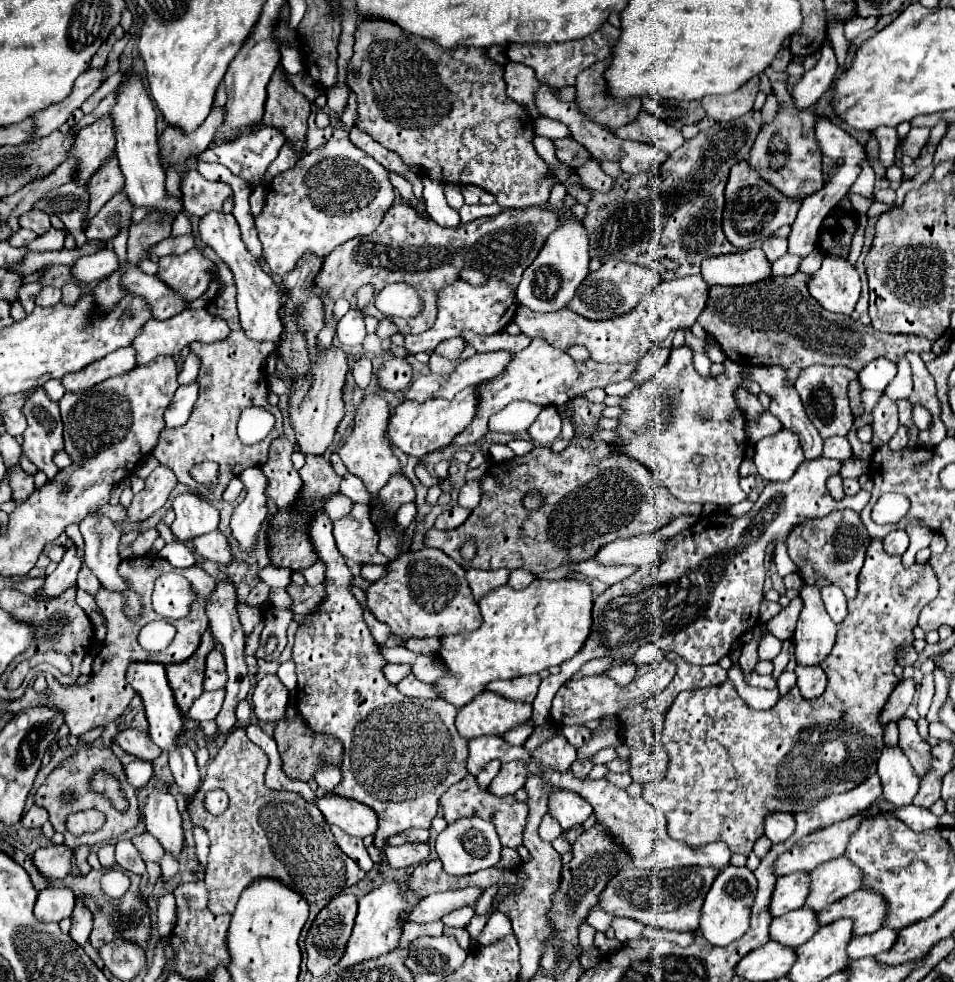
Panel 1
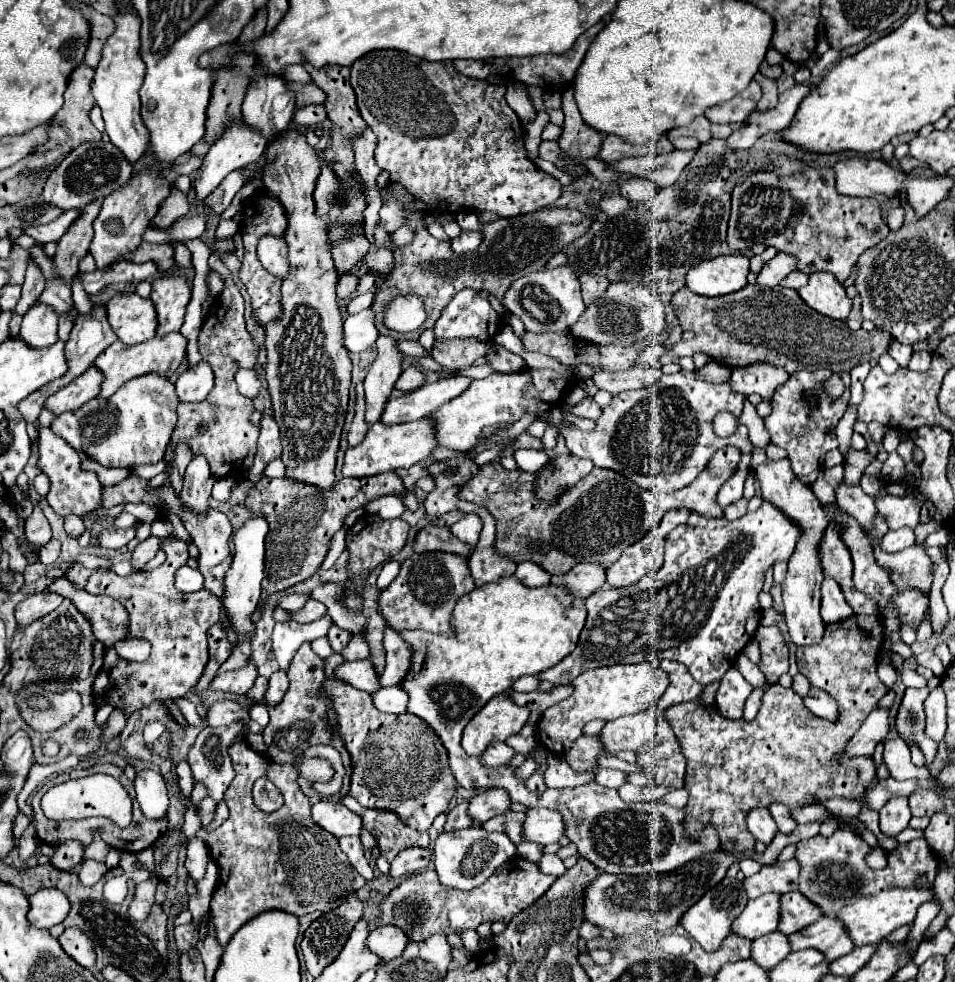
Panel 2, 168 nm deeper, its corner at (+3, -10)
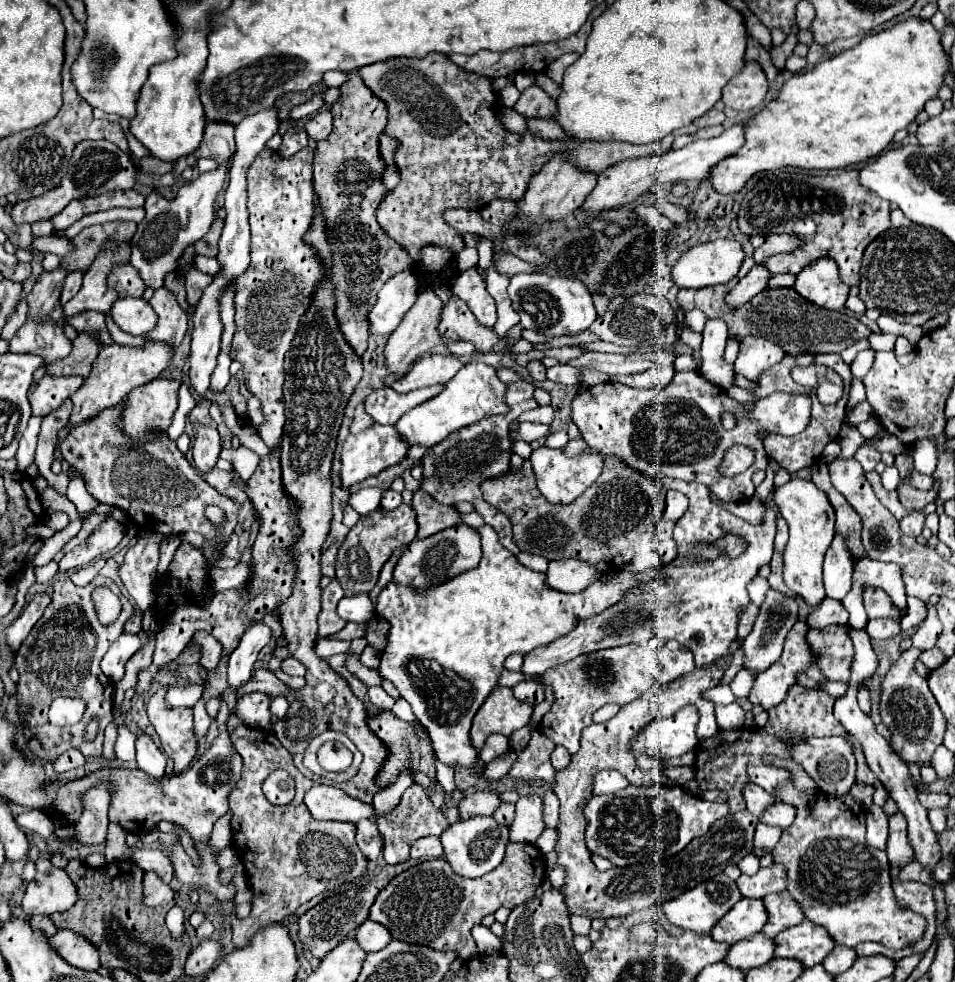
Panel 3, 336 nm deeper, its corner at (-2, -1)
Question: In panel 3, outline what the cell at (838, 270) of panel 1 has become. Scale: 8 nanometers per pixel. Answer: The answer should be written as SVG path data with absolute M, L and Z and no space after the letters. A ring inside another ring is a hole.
M824 256L808 264L798 274L794 290L828 310L842 310L848 298L848 286L838 278L836 262Z

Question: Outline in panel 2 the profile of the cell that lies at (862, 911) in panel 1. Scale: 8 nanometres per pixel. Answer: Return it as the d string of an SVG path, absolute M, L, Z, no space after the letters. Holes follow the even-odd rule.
M821 917L809 927L789 935L789 939L791 939L791 951L815 947L817 951L823 953L827 961L839 959L855 947L843 925L837 919L827 919L827 917Z

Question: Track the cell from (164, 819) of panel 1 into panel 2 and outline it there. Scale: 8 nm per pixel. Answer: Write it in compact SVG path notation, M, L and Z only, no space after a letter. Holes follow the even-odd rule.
M141 769L133 783L137 791L137 801L149 819L161 819L163 815L167 815L169 797L167 797L165 781L159 771Z

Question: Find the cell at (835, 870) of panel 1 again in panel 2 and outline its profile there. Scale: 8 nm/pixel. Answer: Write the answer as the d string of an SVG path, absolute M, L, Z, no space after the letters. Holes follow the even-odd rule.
M799 891L781 895L779 913L781 913L781 917L779 917L777 931L783 931L785 935L791 935L791 933L811 925L819 917L823 917L819 907L813 905L811 901L807 901Z

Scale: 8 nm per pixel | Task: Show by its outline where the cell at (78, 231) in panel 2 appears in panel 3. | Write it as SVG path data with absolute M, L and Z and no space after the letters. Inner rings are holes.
M58 266L52 272L42 272L32 288L32 292L26 296L26 302L30 306L28 318L38 320L42 316L52 316L54 320L64 318L64 310L60 304L60 294L66 278L66 268Z

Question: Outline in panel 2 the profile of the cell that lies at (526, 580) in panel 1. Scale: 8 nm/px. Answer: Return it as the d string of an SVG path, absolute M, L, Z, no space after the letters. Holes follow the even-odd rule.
M531 561L519 563L517 571L515 571L515 577L519 581L523 581L525 585L529 585L529 587L541 587L541 585L549 583L547 571L543 571L537 563L531 563Z

